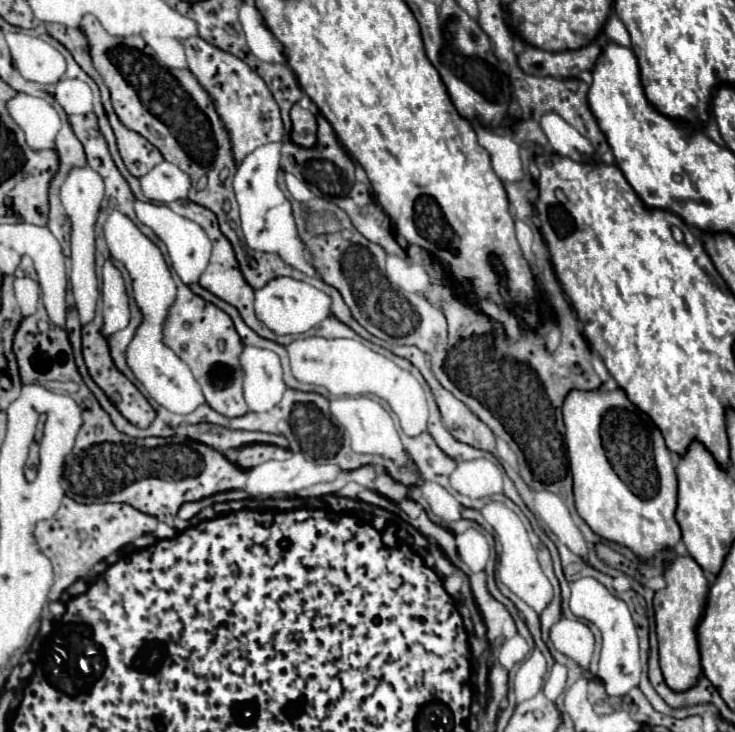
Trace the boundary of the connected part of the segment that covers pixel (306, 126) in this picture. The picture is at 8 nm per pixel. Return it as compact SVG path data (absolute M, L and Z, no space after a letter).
M293 105L291 109L291 121L293 121L293 131L297 135L315 135L317 131L317 121L315 115L307 109L303 109L301 105Z

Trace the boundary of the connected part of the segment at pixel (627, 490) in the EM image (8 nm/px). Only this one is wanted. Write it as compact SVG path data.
M597 389L593 393L585 393L585 391L573 391L569 393L569 397L565 399L565 405L563 405L563 417L565 417L565 441L567 441L567 457L569 457L569 467L571 467L571 473L573 473L573 491L575 491L575 505L577 505L577 511L581 515L581 519L603 539L607 541L613 541L613 543L619 543L619 545L625 545L629 547L639 559L643 561L651 561L655 557L655 553L663 553L667 549L673 549L679 541L681 541L681 527L679 523L675 521L675 509L677 509L677 477L675 477L675 469L671 465L671 453L669 449L665 447L665 441L663 441L663 435L661 431L649 421L649 417L645 413L641 413L627 397L621 389L617 391L611 391L611 393L605 393L603 389Z

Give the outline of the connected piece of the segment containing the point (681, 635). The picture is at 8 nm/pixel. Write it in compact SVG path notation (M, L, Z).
M677 557L665 571L667 587L655 593L655 623L659 637L659 661L665 683L671 691L683 693L697 685L703 675L701 653L697 641L697 627L705 615L705 605L709 597L709 583L703 569L693 561L693 557Z

